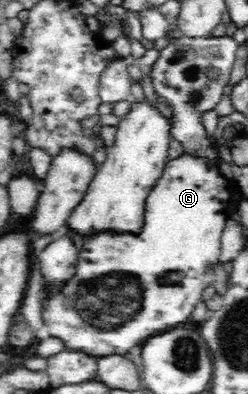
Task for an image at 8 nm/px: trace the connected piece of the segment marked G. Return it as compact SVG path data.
M184 152L169 160L147 199L150 204L154 202L154 208L158 208L162 224L154 228L150 220L144 220L144 226L138 234L112 232L112 229L88 231L82 240L82 251L79 252L80 258L74 276L60 286L45 288L41 317L50 332L49 337L61 340L68 352L85 354L94 359L114 354L124 356L130 352L132 346L141 345L158 332L174 329L178 324L190 320L196 304L202 300L204 288L209 285L204 284L204 272L221 262L220 236L224 230L224 222L229 217L231 196L231 180L208 157L198 158Z

